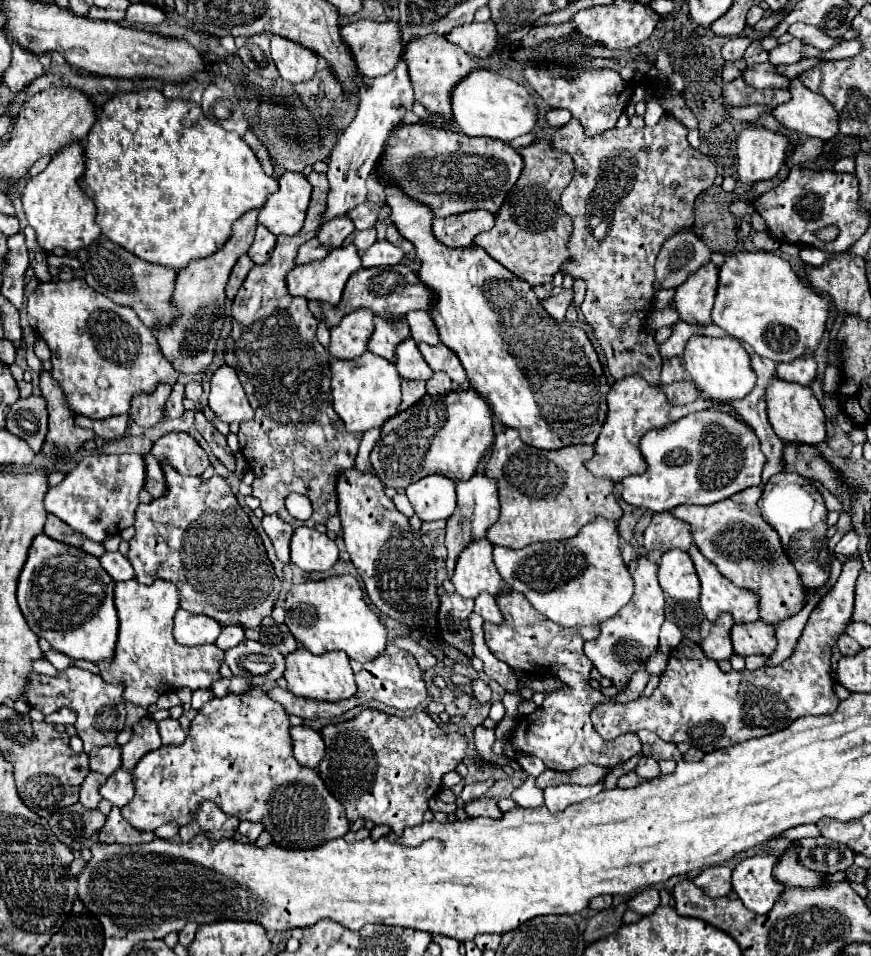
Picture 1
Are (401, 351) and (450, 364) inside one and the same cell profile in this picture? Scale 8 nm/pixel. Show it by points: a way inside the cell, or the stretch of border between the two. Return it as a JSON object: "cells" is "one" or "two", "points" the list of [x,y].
{"cells":"two","points":[[417,343],[418,350],[420,351],[420,354],[422,354],[422,358],[424,358],[426,364],[428,364],[428,366],[434,372]]}

